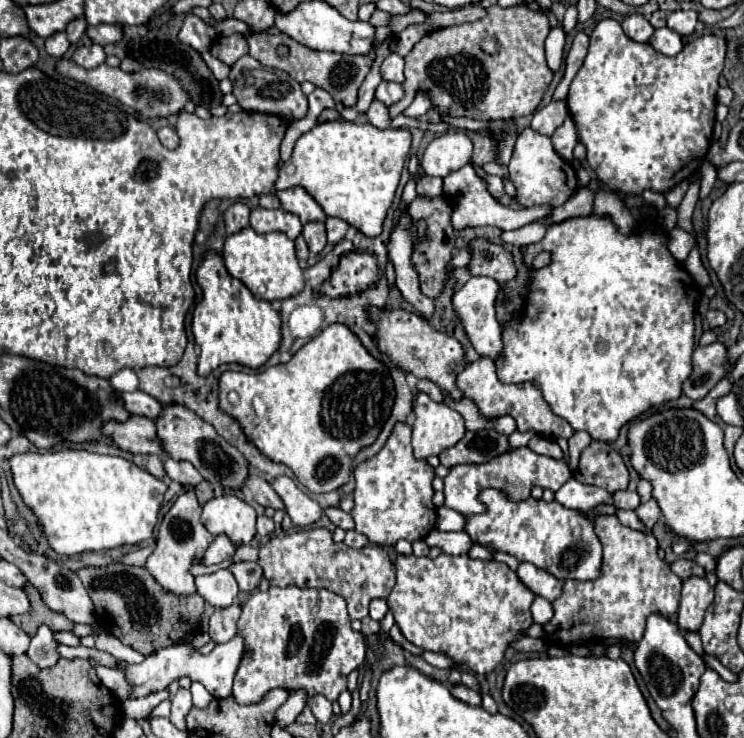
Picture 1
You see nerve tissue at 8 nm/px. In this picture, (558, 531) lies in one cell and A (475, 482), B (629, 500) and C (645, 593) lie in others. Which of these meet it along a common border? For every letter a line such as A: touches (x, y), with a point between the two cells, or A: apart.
A: touches (484, 504)
B: apart
C: touches (601, 559)

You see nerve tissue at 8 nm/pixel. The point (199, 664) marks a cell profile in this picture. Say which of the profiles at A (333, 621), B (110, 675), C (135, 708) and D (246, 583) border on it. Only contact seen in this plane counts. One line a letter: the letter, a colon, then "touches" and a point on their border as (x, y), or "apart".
A: touches (240, 660)
B: touches (125, 679)
C: touches (148, 694)
D: apart

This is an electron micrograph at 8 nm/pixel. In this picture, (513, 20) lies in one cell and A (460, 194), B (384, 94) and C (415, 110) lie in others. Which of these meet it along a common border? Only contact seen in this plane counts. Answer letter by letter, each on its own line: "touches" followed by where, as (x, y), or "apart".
A: apart
B: touches (401, 98)
C: touches (415, 96)

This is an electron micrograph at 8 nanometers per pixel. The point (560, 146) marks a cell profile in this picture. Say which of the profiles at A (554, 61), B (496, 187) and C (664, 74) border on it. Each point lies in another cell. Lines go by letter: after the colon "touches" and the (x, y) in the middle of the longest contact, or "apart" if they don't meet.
A: apart
B: apart
C: touches (575, 127)

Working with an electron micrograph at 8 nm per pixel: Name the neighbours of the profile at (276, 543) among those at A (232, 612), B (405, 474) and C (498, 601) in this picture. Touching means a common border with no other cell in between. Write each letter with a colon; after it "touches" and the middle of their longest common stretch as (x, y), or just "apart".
A: apart
B: touches (378, 544)
C: touches (395, 581)

